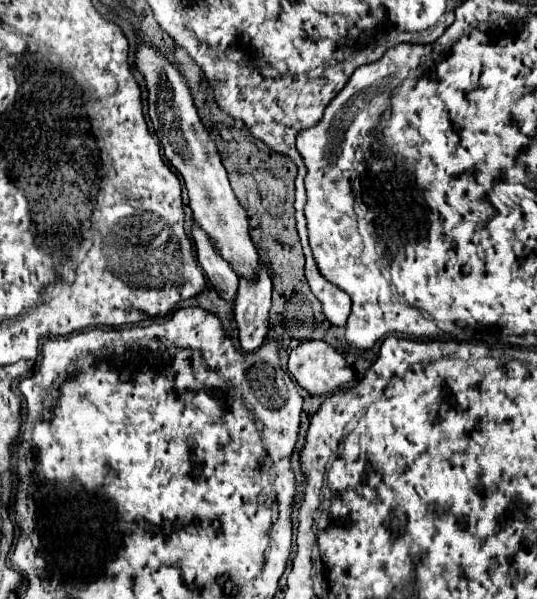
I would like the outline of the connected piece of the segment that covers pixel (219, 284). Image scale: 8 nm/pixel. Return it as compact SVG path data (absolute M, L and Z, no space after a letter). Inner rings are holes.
M198 223L192 225L192 237L196 241L198 261L206 271L210 283L228 303L232 303L236 297L238 275L232 271L232 267L228 267L228 263L224 263L224 259L220 259L220 255L216 255L216 247L212 247L212 239L208 239L204 231L200 231Z

